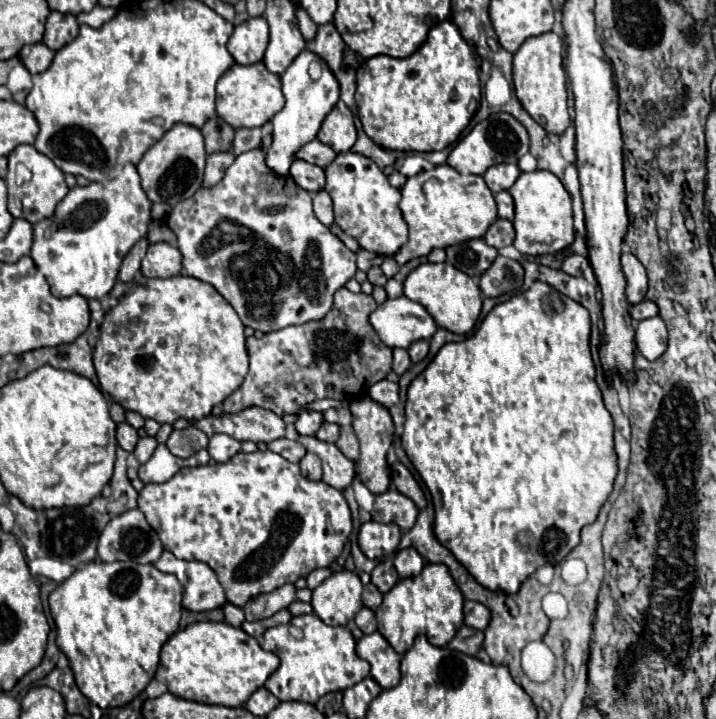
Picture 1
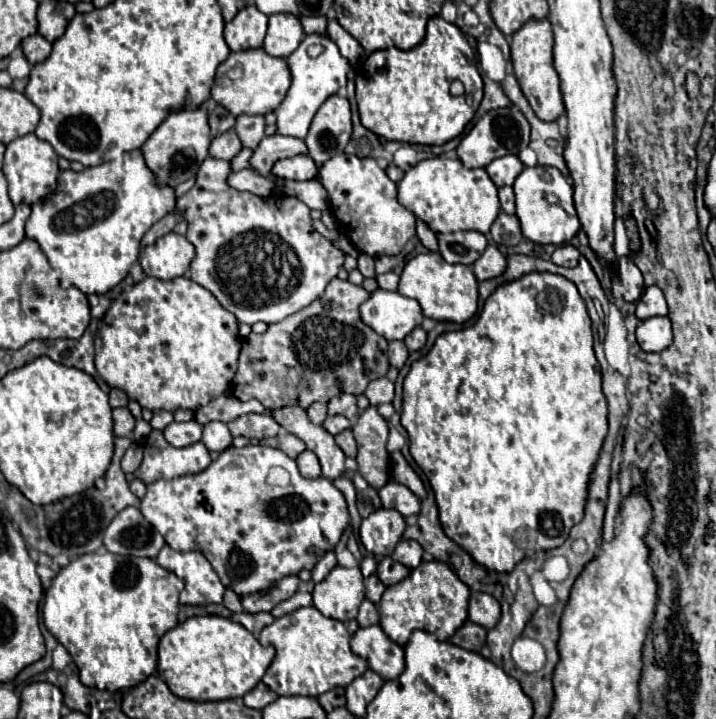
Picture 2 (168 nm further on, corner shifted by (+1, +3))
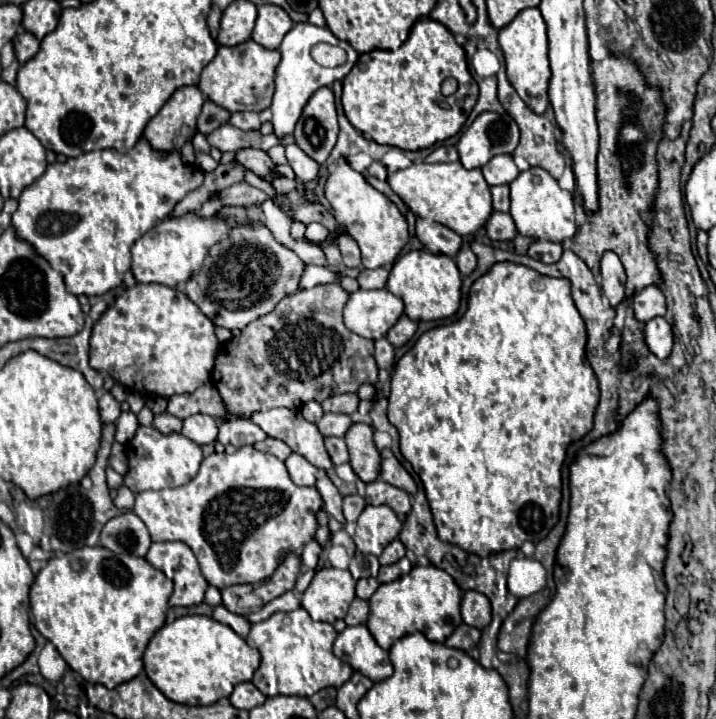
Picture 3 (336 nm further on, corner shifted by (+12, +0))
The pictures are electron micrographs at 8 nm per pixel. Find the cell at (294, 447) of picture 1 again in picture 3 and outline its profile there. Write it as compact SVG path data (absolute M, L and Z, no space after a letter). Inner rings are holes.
M266 438L266 440L262 440L262 442L256 442L256 444L254 444L254 448L258 448L260 452L274 454L274 456L276 456L276 458L280 458L280 460L286 460L286 458L292 454L290 446L288 446L288 444L284 444L282 440L276 440L276 438Z

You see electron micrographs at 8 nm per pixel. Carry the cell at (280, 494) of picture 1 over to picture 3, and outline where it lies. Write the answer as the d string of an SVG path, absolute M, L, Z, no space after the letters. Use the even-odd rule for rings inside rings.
M242 446L234 454L214 452L204 458L198 476L184 486L138 492L134 512L146 524L154 542L186 542L198 558L200 570L208 584L226 588L234 584L262 582L272 576L284 554L290 550L300 552L316 532L316 512L322 508L322 504L322 496L316 488L296 486L290 480L282 460L256 450L254 446Z

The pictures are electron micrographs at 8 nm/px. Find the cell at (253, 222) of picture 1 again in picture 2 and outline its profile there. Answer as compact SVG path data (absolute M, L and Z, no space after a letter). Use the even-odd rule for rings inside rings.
M207 157L197 173L195 185L175 203L175 211L183 213L183 219L187 221L185 237L195 247L189 279L209 289L219 303L239 319L239 323L279 323L285 317L309 307L323 295L329 281L335 279L343 267L345 253L313 229L309 207L303 201L289 195L259 197L249 191L237 191L227 183L229 175L229 161L215 161Z

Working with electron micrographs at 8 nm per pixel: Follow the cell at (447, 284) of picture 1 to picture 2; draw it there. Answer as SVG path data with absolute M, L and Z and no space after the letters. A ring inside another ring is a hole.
M423 253L407 261L401 281L399 281L399 293L411 299L417 299L423 315L435 321L453 321L453 323L465 323L477 313L477 279L473 275L473 269L461 263L447 263L439 253Z

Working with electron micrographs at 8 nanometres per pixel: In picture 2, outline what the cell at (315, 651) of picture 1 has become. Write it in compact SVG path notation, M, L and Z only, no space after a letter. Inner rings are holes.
M303 607L291 615L275 619L261 635L261 645L273 645L277 655L269 665L263 683L277 695L309 695L319 697L335 687L347 687L355 677L367 671L367 661L349 647L351 635L341 621L323 617L315 607Z

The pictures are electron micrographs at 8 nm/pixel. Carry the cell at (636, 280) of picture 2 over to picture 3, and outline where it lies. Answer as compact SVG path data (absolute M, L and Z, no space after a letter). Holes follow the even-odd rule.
M606 252L600 260L600 276L602 276L602 292L610 300L612 306L618 306L624 300L624 284L626 274L620 258L614 252Z

